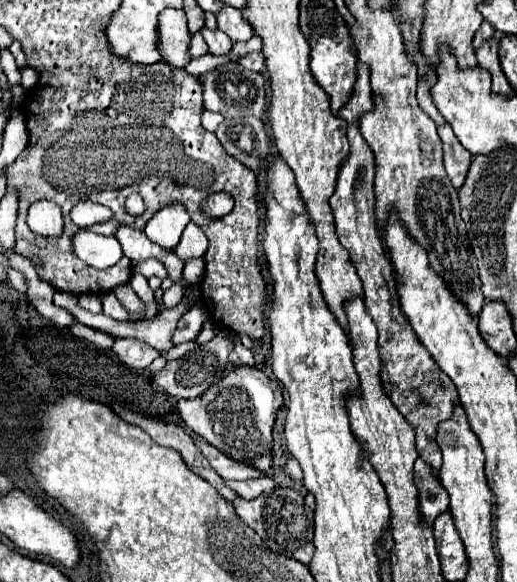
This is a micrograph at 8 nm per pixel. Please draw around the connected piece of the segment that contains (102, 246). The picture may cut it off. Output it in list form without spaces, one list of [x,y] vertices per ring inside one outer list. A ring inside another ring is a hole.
[[[80,230],[74,236],[74,250],[92,268],[110,268],[122,258],[122,248],[114,236],[100,236],[90,230]]]

